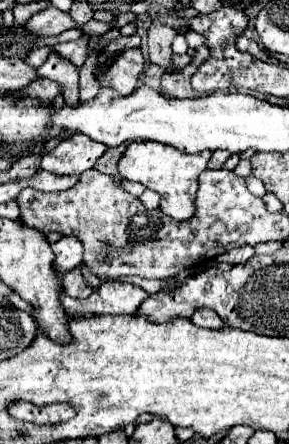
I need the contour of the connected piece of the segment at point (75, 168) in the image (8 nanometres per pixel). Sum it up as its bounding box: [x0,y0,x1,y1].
[41,134,107,176]

